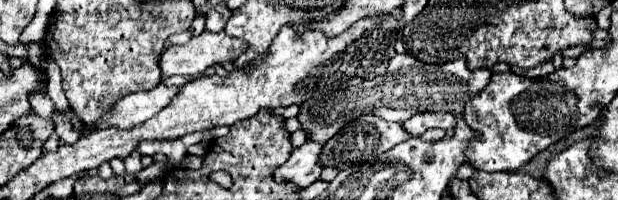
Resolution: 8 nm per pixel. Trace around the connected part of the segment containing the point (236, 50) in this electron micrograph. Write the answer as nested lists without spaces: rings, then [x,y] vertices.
[[[204,31],[192,37],[186,45],[170,45],[160,57],[160,69],[166,77],[198,77],[206,67],[214,63],[234,63],[246,51],[246,47],[248,43],[226,35],[224,31]]]

